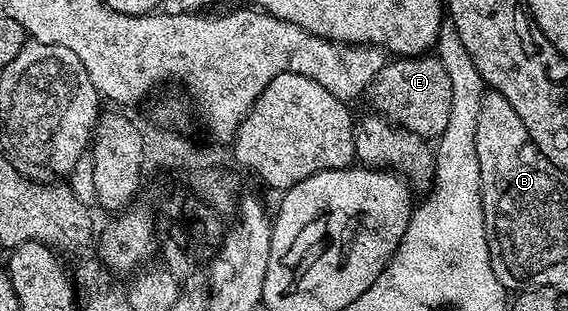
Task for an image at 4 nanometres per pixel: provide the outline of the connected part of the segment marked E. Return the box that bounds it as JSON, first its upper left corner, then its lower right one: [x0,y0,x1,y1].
[369,55,453,138]

